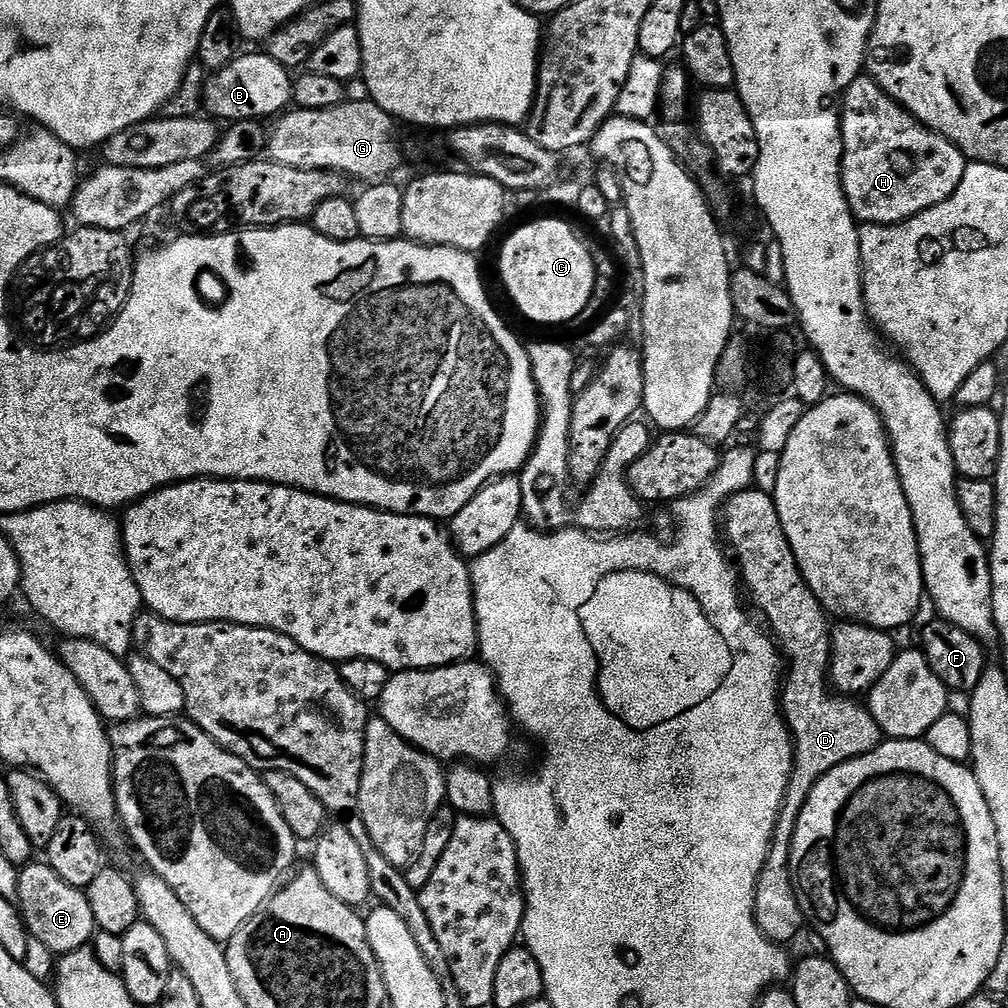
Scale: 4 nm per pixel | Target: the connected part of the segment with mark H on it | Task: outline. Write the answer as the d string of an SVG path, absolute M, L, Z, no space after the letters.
M867 74L857 76L856 80L850 82L850 86L844 92L842 97L842 115L840 117L840 133L842 134L842 142L844 143L844 157L840 163L840 183L844 185L844 193L848 199L852 215L856 217L857 221L864 224L901 224L904 220L914 218L918 214L922 214L926 209L946 202L946 198L950 198L950 194L954 194L954 190L958 190L958 182L962 182L962 178L964 177L966 167L964 153L954 147L945 136L938 135L931 128L920 123L915 116L911 116L897 100L885 94L882 86L878 86L878 82Z

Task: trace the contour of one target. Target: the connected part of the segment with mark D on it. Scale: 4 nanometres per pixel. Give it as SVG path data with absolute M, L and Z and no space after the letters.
M756 491L737 492L728 497L722 508L723 519L724 516L728 519L723 521L722 532L726 544L728 540L727 547L736 548L734 560L747 599L749 596L753 606L768 619L767 627L771 635L781 653L790 661L782 680L780 711L784 713L784 720L792 734L792 773L772 835L768 860L764 863L756 887L757 926L767 940L788 946L796 936L792 929L792 916L801 915L800 903L792 889L790 846L802 806L806 806L806 798L810 798L812 787L823 776L830 774L830 770L879 748L882 733L878 722L874 722L859 699L837 694L830 687L832 628L824 621L826 609L802 578L802 570L796 564L794 550L790 550L786 530L782 530L782 518L778 518L775 499L769 493L767 496L764 492Z

